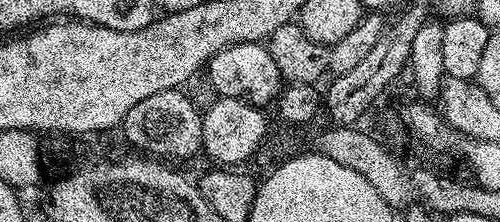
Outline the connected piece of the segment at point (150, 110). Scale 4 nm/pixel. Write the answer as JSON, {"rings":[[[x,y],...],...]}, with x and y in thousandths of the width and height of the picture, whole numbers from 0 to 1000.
{"rings":[[[364,396],[320,405],[320,423],[302,423],[282,459],[272,459],[272,477],[248,514],[240,595],[252,608],[254,640],[268,662],[262,671],[332,730],[372,721],[404,685],[404,505],[368,419]]]}

